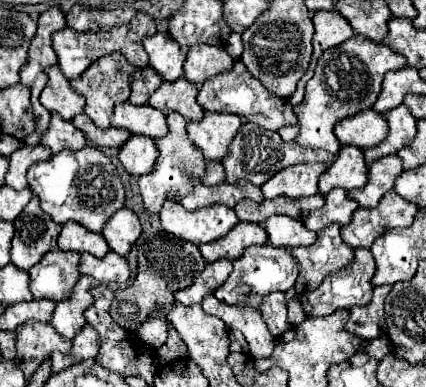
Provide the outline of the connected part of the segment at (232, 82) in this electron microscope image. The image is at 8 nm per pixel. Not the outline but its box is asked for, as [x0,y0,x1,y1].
[198,60,298,132]

